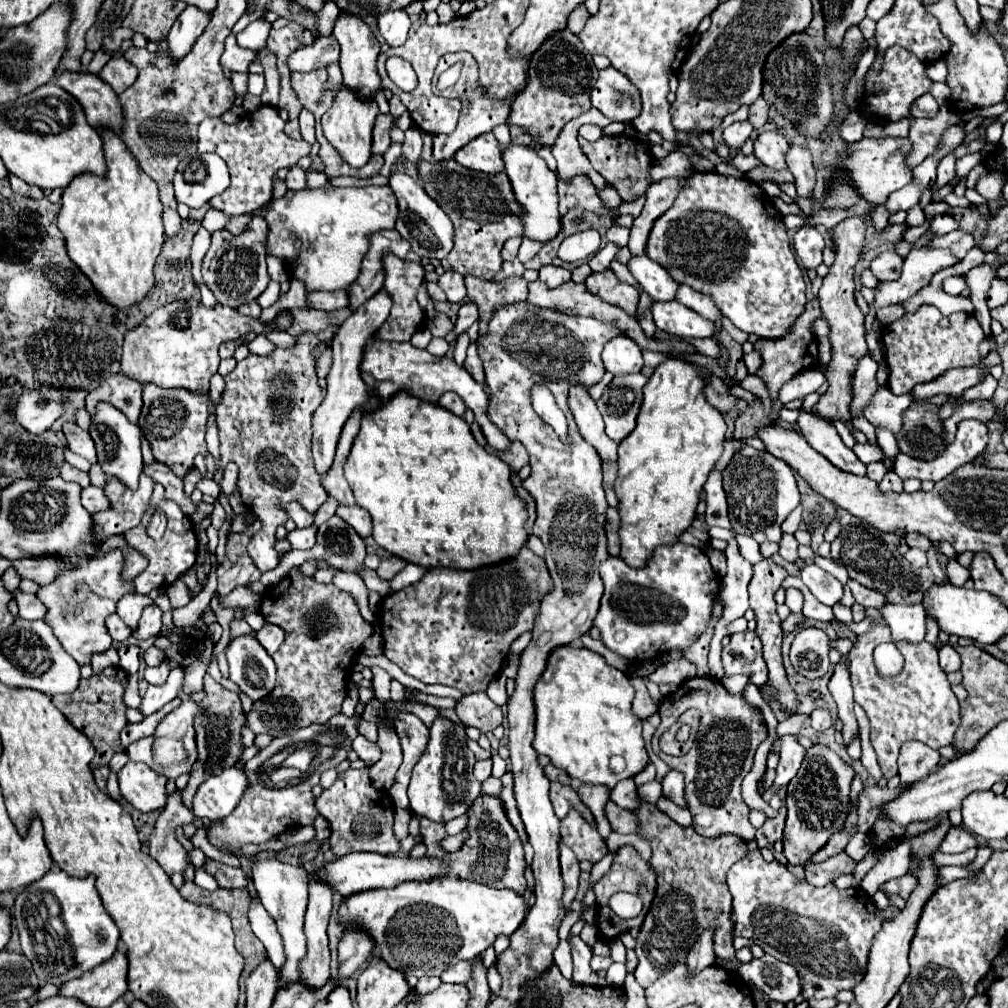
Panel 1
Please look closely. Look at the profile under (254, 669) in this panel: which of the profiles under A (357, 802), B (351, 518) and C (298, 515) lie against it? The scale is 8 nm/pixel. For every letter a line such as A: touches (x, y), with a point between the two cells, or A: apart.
A: apart
B: apart
C: apart

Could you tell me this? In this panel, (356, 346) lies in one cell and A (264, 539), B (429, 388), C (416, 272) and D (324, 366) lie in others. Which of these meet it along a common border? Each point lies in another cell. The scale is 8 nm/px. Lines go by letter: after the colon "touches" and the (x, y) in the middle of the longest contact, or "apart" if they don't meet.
A: touches (312, 436)
B: touches (359, 365)
C: touches (389, 311)
D: touches (331, 363)

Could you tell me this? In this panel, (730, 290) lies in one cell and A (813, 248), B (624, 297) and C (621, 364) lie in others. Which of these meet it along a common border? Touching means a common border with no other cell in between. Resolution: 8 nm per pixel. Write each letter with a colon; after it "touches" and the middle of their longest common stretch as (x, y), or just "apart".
A: touches (796, 256)
B: apart
C: apart

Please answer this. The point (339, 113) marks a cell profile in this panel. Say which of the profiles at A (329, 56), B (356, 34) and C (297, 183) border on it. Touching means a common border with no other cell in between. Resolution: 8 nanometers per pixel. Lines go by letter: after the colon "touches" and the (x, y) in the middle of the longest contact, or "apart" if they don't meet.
A: apart
B: touches (357, 92)
C: apart

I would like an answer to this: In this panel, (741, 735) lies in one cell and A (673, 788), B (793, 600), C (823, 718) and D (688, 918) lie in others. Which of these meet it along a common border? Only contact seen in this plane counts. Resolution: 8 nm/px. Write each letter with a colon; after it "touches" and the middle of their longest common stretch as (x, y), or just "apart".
A: touches (684, 781)
B: apart
C: apart
D: touches (718, 835)

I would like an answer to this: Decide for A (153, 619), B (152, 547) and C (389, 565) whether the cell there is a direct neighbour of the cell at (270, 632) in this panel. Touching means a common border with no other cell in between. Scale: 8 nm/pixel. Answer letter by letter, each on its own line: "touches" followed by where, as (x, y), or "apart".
A: apart
B: apart
C: apart

